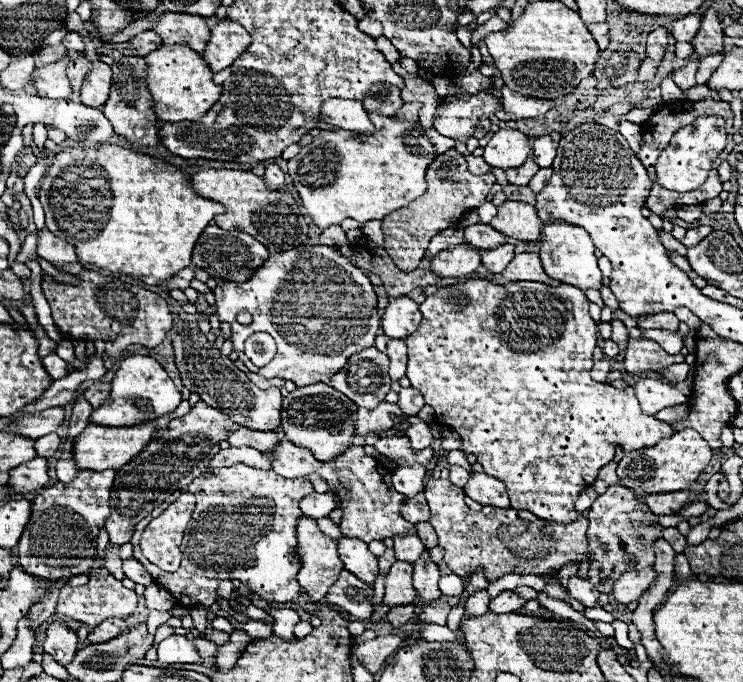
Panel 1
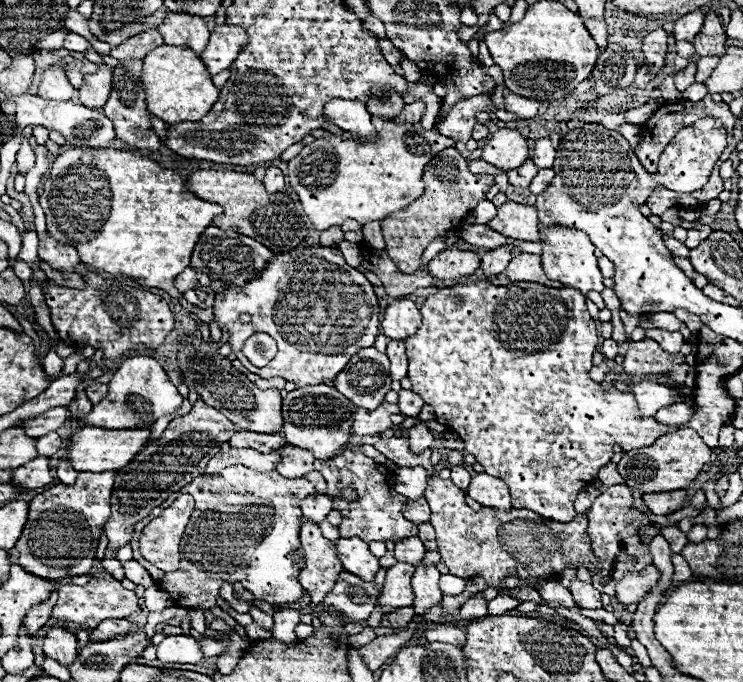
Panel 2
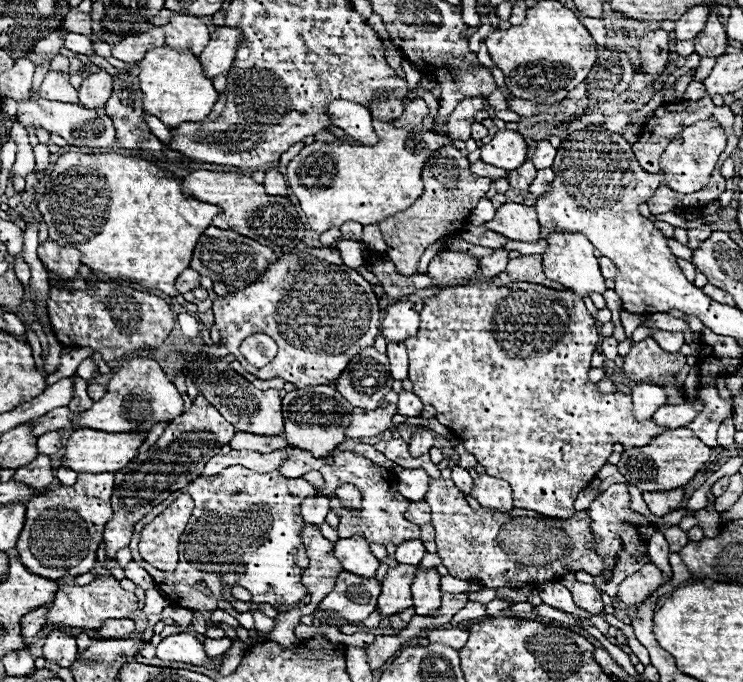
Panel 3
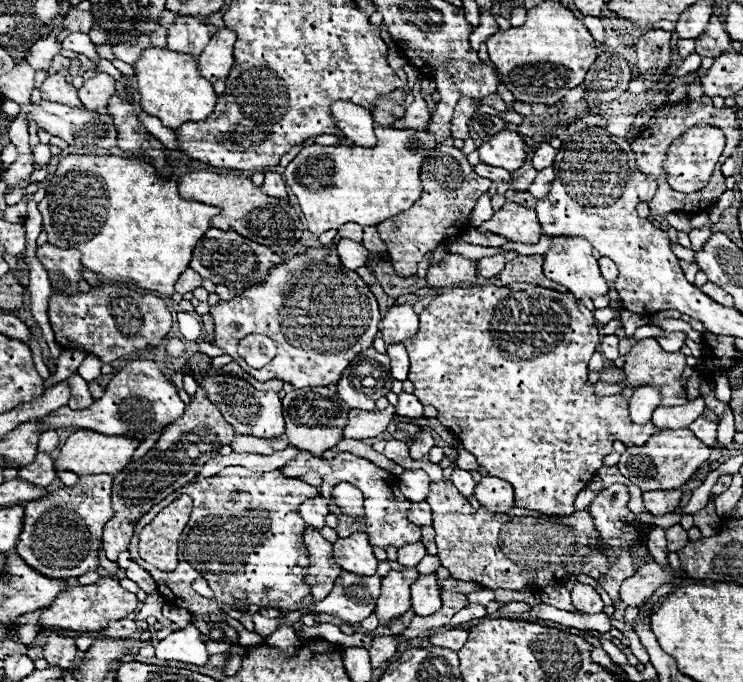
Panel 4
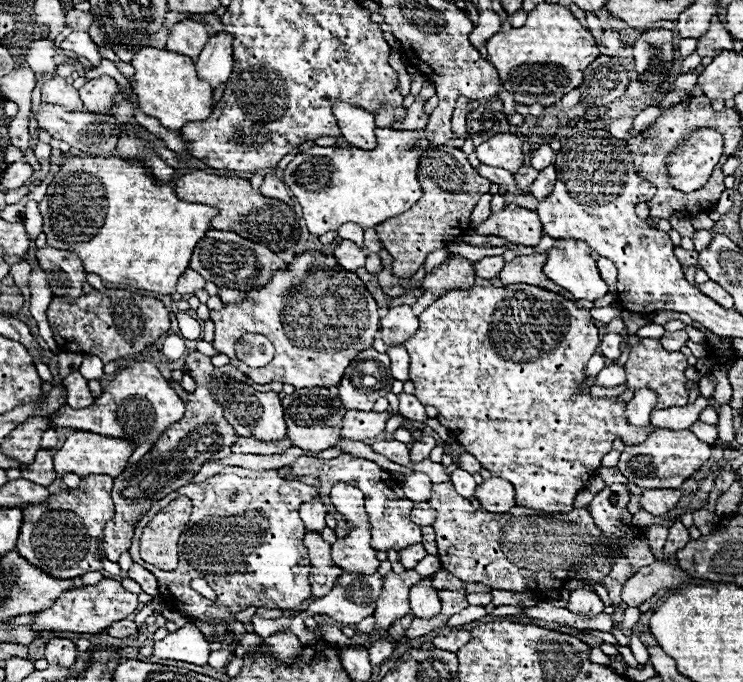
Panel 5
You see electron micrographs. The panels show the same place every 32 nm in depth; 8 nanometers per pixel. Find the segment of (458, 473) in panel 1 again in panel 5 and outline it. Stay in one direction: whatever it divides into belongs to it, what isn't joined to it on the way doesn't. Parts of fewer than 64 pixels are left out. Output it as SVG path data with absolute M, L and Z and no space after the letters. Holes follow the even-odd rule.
M454 470L452 476L450 476L450 482L454 484L456 492L464 498L472 498L474 492L476 492L476 482L474 482L474 476L466 470Z

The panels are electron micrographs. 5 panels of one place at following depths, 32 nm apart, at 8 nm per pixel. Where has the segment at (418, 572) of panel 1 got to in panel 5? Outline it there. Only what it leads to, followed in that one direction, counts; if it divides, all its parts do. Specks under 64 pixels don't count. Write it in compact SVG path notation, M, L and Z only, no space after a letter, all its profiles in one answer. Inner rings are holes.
M430 578L422 580L420 584L416 584L416 588L412 588L410 610L414 618L422 618L422 620L430 620L440 614L440 600L436 596L436 590L432 588Z

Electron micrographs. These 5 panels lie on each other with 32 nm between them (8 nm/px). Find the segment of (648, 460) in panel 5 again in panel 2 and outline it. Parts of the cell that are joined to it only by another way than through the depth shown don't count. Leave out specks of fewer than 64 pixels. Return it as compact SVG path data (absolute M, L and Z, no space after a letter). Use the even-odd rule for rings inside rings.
M678 428L660 436L648 448L624 452L622 460L618 462L618 472L622 474L626 486L638 488L642 494L682 490L698 476L698 472L702 472L702 468L710 460L710 454L712 450L700 440L700 436L696 436L696 432L692 432L690 428Z

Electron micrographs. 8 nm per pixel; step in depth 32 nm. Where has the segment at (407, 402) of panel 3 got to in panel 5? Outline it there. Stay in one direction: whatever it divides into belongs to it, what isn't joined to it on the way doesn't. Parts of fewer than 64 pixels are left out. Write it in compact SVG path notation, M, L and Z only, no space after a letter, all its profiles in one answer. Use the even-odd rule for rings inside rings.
M402 392L398 398L400 398L400 410L398 410L398 414L402 414L408 420L414 420L414 422L426 422L428 420L424 404L414 394Z

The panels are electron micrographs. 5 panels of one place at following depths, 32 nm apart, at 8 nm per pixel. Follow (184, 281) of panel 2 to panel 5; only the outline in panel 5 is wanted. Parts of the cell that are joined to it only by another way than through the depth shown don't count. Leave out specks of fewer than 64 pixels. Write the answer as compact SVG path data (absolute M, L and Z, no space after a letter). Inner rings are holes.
M188 268L188 272L184 272L184 276L180 276L180 282L176 286L176 292L180 292L182 296L184 294L196 294L196 290L202 290L206 286L206 280L198 274L198 272L192 272Z

